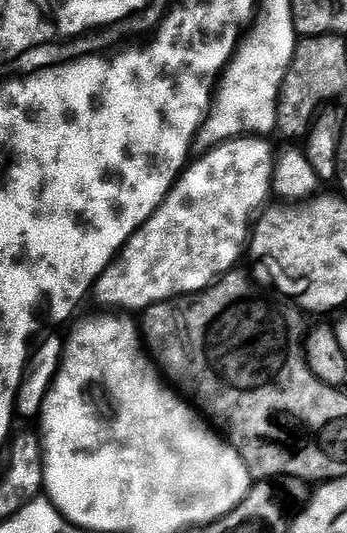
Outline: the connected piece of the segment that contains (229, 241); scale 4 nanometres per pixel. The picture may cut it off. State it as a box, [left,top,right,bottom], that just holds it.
[93,136,277,314]

